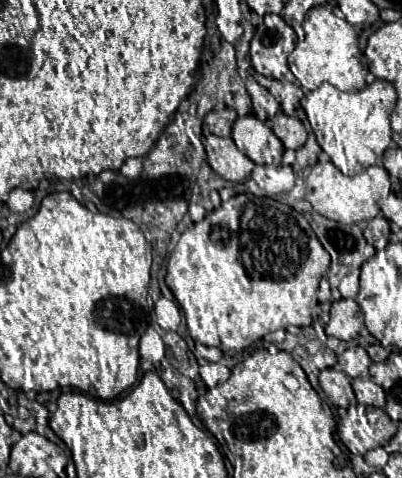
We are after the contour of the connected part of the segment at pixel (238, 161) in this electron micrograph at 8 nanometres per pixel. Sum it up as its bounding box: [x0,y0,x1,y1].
[204,136,256,182]

